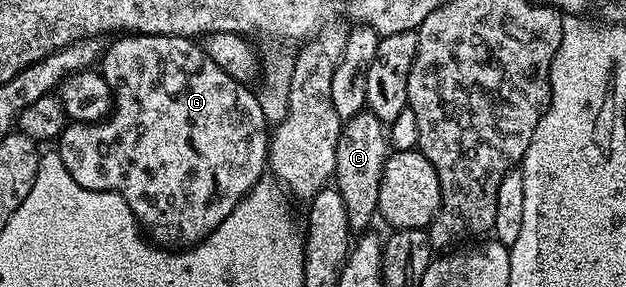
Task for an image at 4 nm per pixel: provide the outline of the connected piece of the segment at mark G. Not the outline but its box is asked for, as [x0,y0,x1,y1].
[56,33,268,247]

